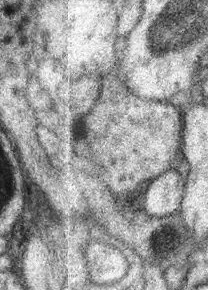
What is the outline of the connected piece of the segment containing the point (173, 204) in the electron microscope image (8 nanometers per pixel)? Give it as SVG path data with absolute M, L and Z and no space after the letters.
M170 169L151 182L140 204L151 217L167 218L180 213L187 193L187 183L188 179L177 169Z

